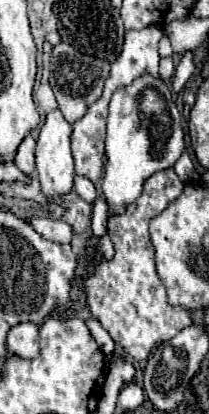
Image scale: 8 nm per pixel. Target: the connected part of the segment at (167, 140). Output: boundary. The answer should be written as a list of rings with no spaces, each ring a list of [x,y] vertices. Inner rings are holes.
[[[138,77],[126,89],[118,89],[110,101],[110,115],[106,127],[106,171],[102,179],[102,193],[108,203],[108,217],[122,215],[130,203],[134,203],[144,187],[144,181],[162,171],[170,169],[184,153],[184,131],[182,115],[174,105],[172,91],[162,79]],[[142,97],[162,97],[162,111],[144,113]]]

